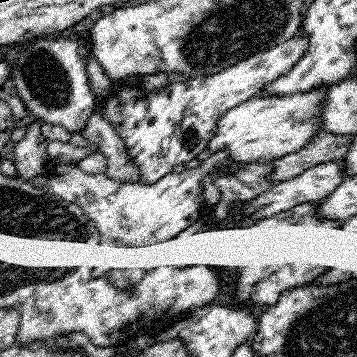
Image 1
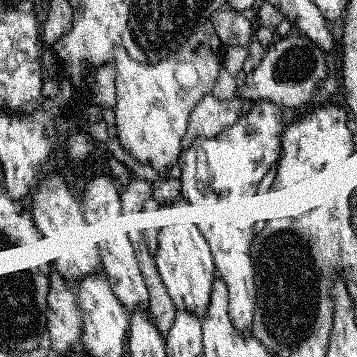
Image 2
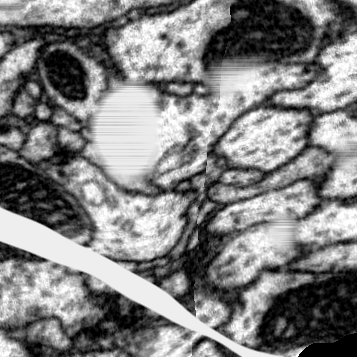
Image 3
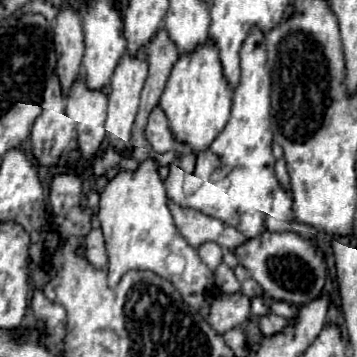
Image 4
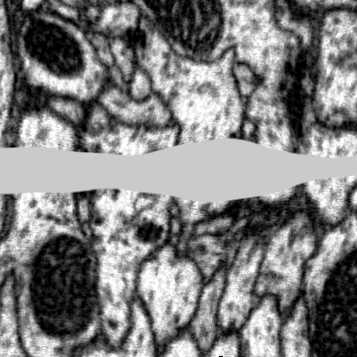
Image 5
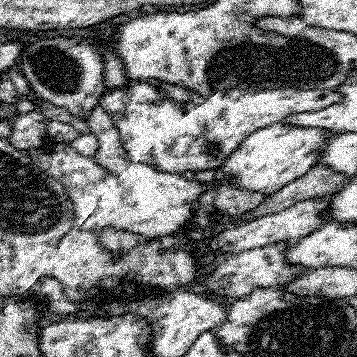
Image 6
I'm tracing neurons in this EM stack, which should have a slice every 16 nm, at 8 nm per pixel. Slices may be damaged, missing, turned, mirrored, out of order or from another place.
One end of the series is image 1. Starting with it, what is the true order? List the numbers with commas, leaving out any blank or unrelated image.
1, 5, 6, 4, 3, 2

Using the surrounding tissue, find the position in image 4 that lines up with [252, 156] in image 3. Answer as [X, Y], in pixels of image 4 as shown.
[180, 118]

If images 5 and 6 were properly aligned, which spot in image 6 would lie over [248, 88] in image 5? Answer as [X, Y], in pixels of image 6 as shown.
[129, 242]

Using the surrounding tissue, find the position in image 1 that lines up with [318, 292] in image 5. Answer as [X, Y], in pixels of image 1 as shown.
[312, 302]

